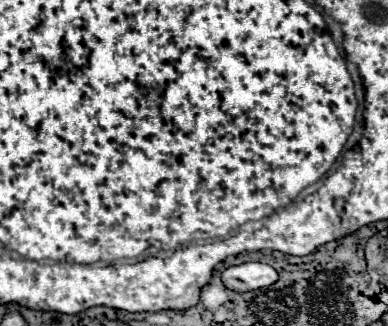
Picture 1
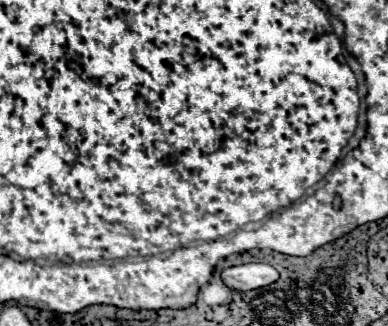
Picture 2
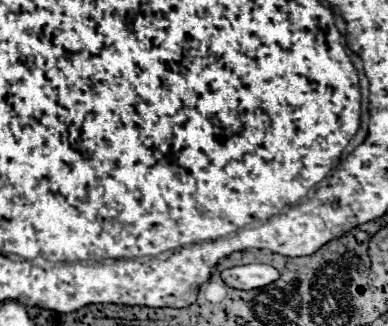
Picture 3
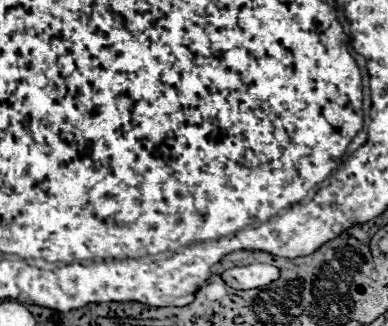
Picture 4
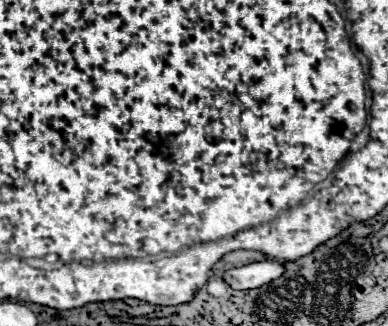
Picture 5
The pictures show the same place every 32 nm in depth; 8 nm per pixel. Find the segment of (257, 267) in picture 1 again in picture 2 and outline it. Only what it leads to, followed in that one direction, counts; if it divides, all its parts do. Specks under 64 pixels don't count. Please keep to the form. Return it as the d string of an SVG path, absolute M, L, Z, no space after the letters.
M242 264L222 272L222 282L232 290L254 290L268 286L279 279L279 273L270 264Z

